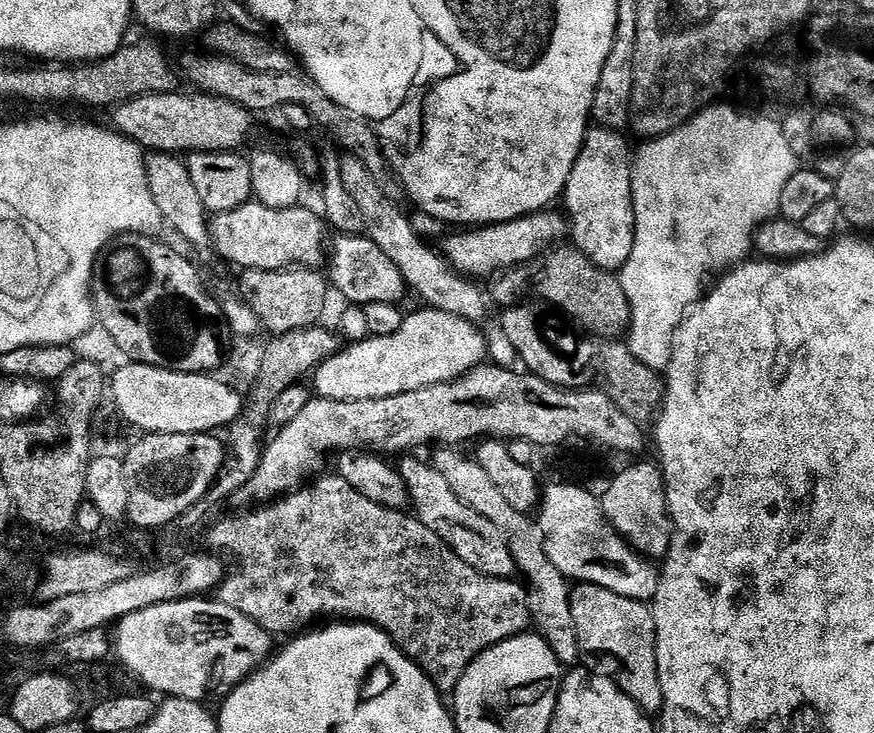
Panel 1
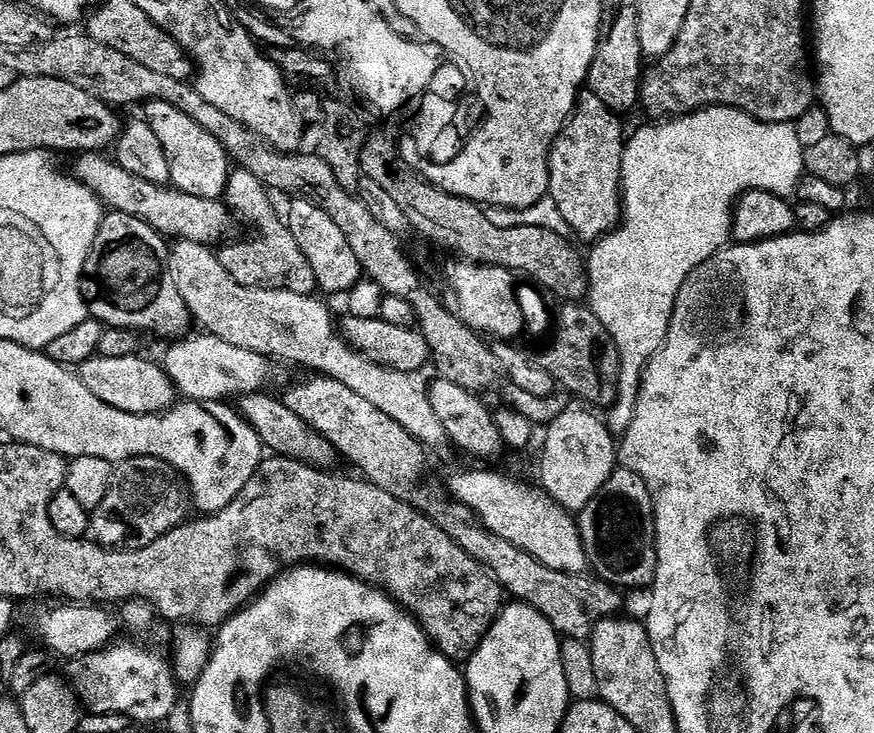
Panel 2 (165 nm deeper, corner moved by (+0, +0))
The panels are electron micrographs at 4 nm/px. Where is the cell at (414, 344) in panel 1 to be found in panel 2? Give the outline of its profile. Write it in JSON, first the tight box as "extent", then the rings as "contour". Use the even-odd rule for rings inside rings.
{"extent":[162,335,277,402],"contour":[[[189,335],[169,343],[168,353],[162,359],[164,373],[185,401],[224,402],[229,399],[227,396],[236,398],[241,394],[263,392],[269,387],[267,384],[277,368],[269,357],[254,354],[254,350],[230,346],[230,342],[222,342],[222,338],[217,336],[199,335]]]}

